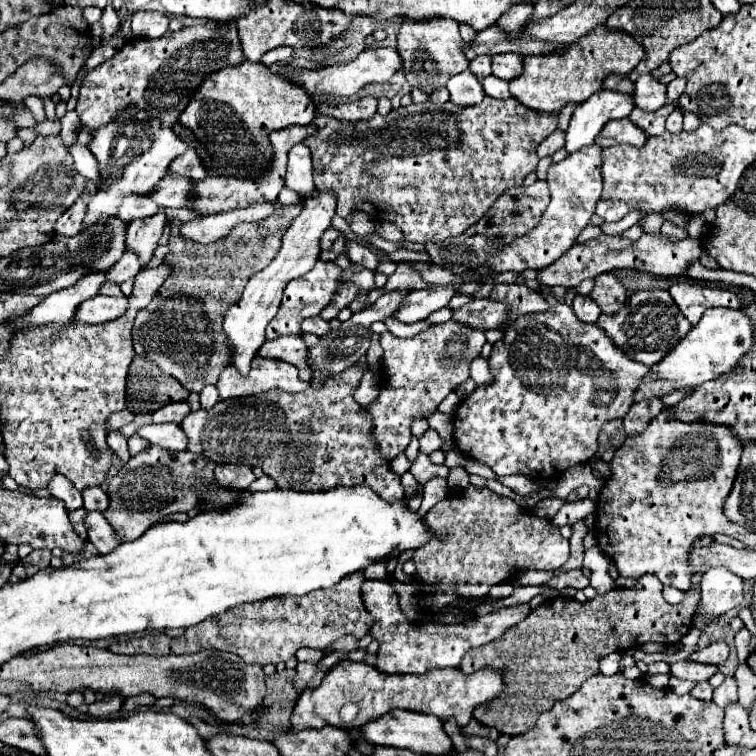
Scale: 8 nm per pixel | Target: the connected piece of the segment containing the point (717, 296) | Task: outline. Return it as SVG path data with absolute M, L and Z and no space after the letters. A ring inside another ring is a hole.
M682 280L674 284L670 288L670 296L674 298L680 312L688 318L690 324L698 324L700 316L712 306L722 306L722 308L732 308L732 310L740 308L740 300L734 292L704 286L694 280Z

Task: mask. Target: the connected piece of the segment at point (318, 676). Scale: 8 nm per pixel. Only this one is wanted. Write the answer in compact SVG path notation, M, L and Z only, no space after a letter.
M300 662L296 666L296 676L294 676L294 688L296 692L300 694L302 690L306 688L316 688L322 678L326 676L326 672L318 670L318 664L306 664L306 662Z

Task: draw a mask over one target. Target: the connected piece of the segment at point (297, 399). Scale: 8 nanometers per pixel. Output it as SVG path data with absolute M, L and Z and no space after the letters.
M356 364L348 370L344 370L338 376L332 376L324 390L308 390L300 394L280 394L276 398L268 398L264 402L264 408L260 408L260 414L254 414L254 396L238 398L238 400L224 400L216 402L214 408L196 410L190 412L182 422L180 428L188 436L188 448L194 454L204 454L212 458L218 464L248 464L248 466L260 466L264 474L276 480L278 488L284 490L324 490L334 486L358 486L366 484L374 488L376 494L380 494L386 502L400 502L404 498L404 490L400 484L400 478L390 472L388 462L380 456L376 444L372 448L372 418L370 414L354 402L352 394L358 388L358 382L362 378L364 370L360 370Z

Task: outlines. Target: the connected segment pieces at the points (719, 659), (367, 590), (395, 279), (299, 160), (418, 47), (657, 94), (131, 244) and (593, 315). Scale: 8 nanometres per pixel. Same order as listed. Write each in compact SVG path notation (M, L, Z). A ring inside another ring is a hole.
M722 640L722 642L712 642L708 644L704 650L700 652L692 652L688 660L692 662L700 662L700 664L714 664L714 666L720 666L726 658L728 658L728 644Z
M366 580L362 584L362 604L372 614L372 626L368 632L380 642L374 666L386 674L424 674L432 668L456 668L470 648L478 648L502 638L506 630L518 626L518 622L522 622L532 610L530 604L502 606L486 616L474 616L468 622L454 624L444 624L432 618L432 614L422 612L410 622L400 610L396 590L386 580Z
M400 261L394 274L388 277L388 281L382 288L384 293L394 290L408 289L421 290L431 287L432 285L425 282L420 275L415 272L407 262Z
M296 144L288 154L288 172L284 184L298 192L298 196L306 198L314 192L312 182L312 156L304 144Z
M434 18L428 22L402 22L398 34L398 52L404 60L404 74L412 88L420 88L426 94L446 86L450 76L460 74L468 68L468 58L462 50L464 40L458 32L458 24L444 18Z
M650 74L640 76L636 80L634 100L636 100L636 106L642 110L658 110L660 106L666 104L666 86L660 84Z
M160 208L158 214L132 222L126 228L126 250L132 250L140 258L142 266L146 266L152 260L166 222L168 220L164 216L164 208Z
M578 294L578 296L574 298L572 308L574 308L574 314L580 316L582 322L590 322L590 324L594 324L594 322L598 320L598 316L600 316L600 308L598 308L598 304L594 304L592 298L588 298L588 296L580 296L580 294Z

